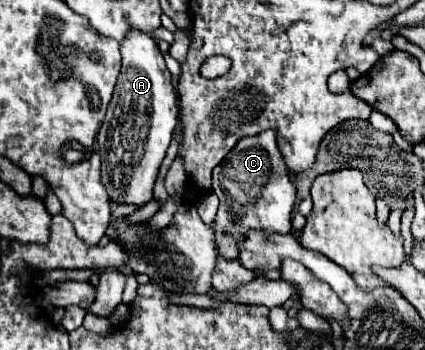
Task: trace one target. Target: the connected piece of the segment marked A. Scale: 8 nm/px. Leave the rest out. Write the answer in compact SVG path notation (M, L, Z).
M129 31L119 43L123 67L97 133L101 153L101 181L113 205L143 207L153 199L153 183L177 125L177 93L173 77L153 37Z

